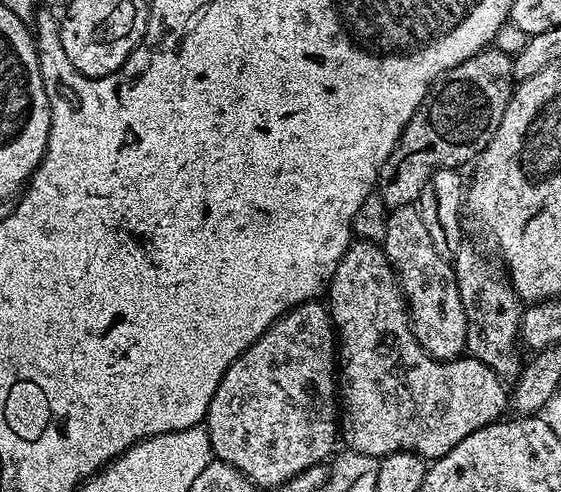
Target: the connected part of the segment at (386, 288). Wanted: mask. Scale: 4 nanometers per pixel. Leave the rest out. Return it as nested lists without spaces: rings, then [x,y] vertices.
[[[353,241],[348,245],[347,253],[338,261],[338,269],[334,269],[332,282],[326,288],[326,306],[328,314],[332,316],[334,334],[338,340],[338,431],[342,436],[343,446],[350,451],[366,453],[383,457],[395,451],[413,451],[415,455],[420,455],[425,461],[435,461],[442,458],[458,441],[470,437],[478,429],[486,425],[497,422],[500,415],[509,408],[510,391],[505,380],[501,379],[487,367],[482,365],[482,361],[471,357],[461,357],[459,359],[436,359],[433,355],[428,355],[422,345],[412,332],[412,325],[408,318],[408,305],[404,302],[404,292],[400,289],[400,282],[396,279],[396,272],[392,270],[384,248],[376,241]]]

